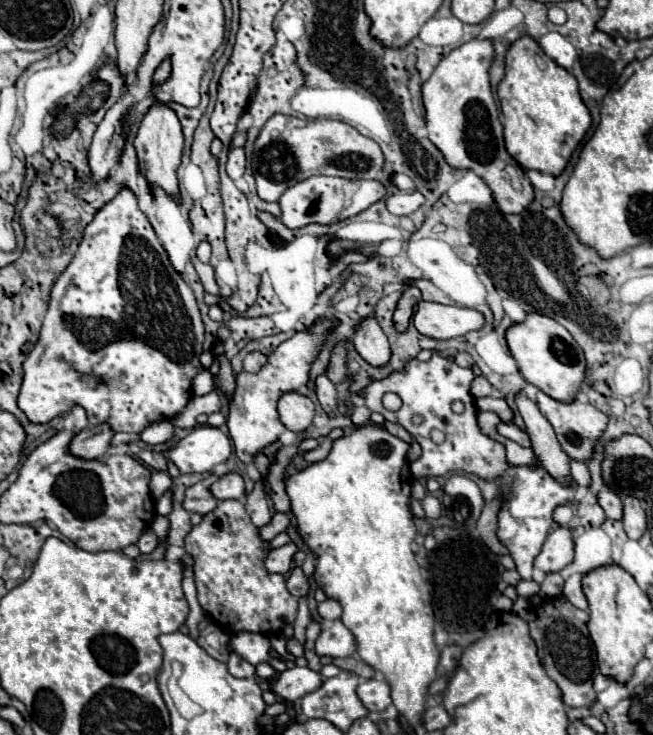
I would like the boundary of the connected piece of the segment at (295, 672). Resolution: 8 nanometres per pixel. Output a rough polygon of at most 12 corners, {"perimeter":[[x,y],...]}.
{"perimeter":[[309,667],[279,673],[273,691],[299,701],[321,687],[323,677]]}

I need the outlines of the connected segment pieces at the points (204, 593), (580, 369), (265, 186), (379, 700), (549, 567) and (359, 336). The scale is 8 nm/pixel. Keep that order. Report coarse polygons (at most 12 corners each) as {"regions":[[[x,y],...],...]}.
{"regions":[[[241,501],[185,537],[199,603],[227,633],[297,615]],[[555,319],[507,331],[521,375],[561,403],[585,379],[583,349]],[[273,115],[253,153],[263,201],[313,175],[377,179],[381,147],[337,119]],[[361,679],[357,695],[369,711],[389,707],[389,685]],[[559,527],[535,559],[535,567],[557,573],[573,561],[573,533]],[[373,317],[353,337],[355,351],[373,367],[391,359],[391,347]]]}

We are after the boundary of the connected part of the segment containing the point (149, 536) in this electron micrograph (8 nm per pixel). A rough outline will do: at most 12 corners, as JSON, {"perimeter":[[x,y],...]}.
{"perimeter":[[153,529],[141,535],[137,547],[141,553],[151,553],[159,539]]}

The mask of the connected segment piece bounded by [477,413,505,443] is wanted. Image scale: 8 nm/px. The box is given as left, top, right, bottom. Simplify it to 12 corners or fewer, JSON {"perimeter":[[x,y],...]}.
{"perimeter":[[479,413],[481,431],[495,439],[505,441],[497,431],[501,419],[495,413]]}

